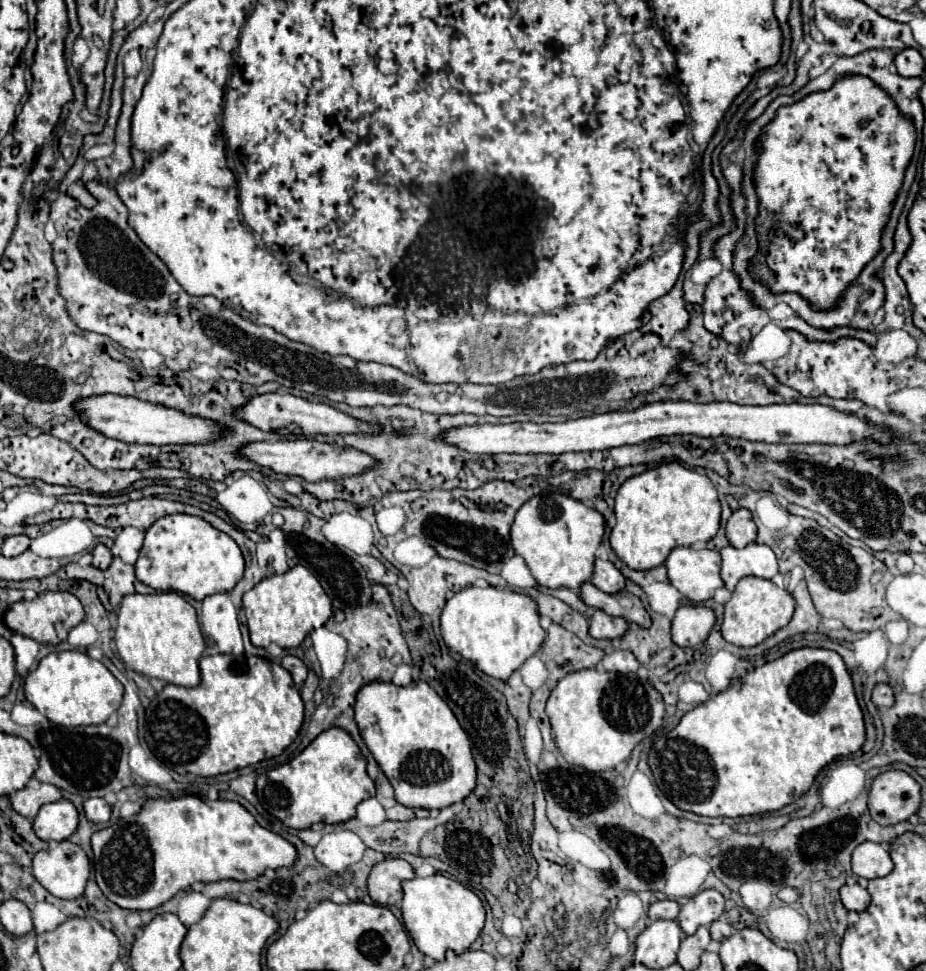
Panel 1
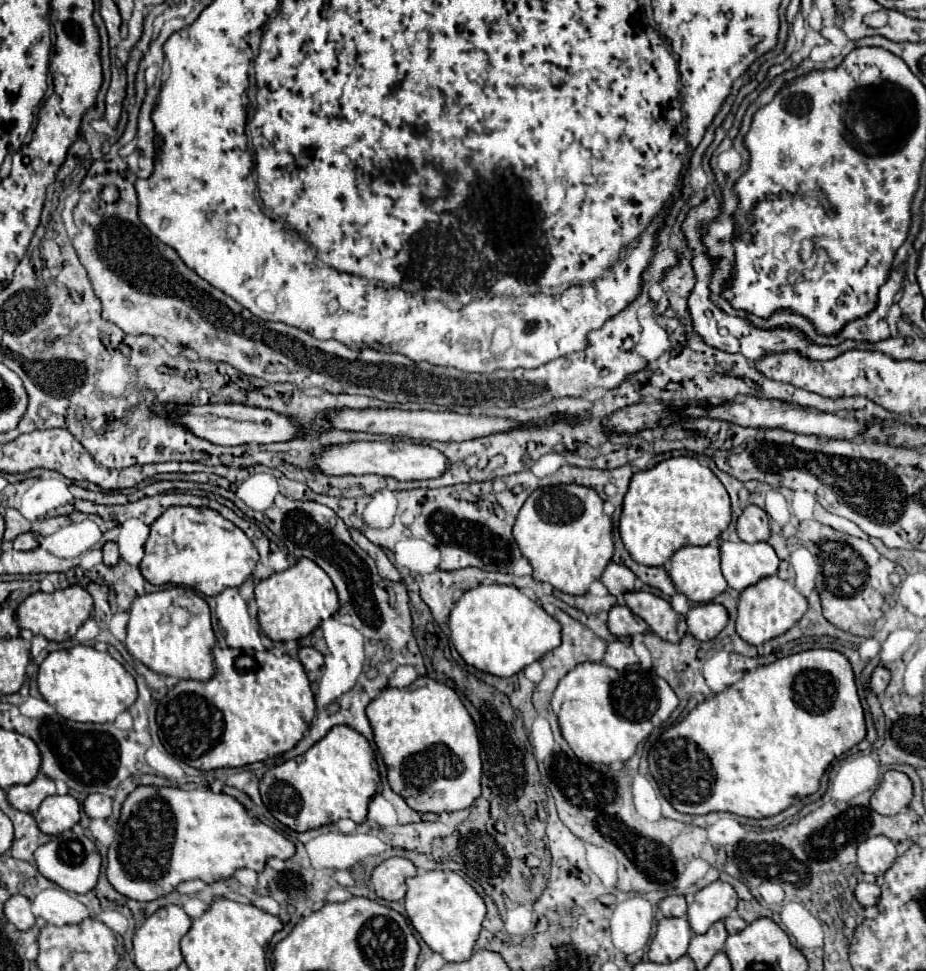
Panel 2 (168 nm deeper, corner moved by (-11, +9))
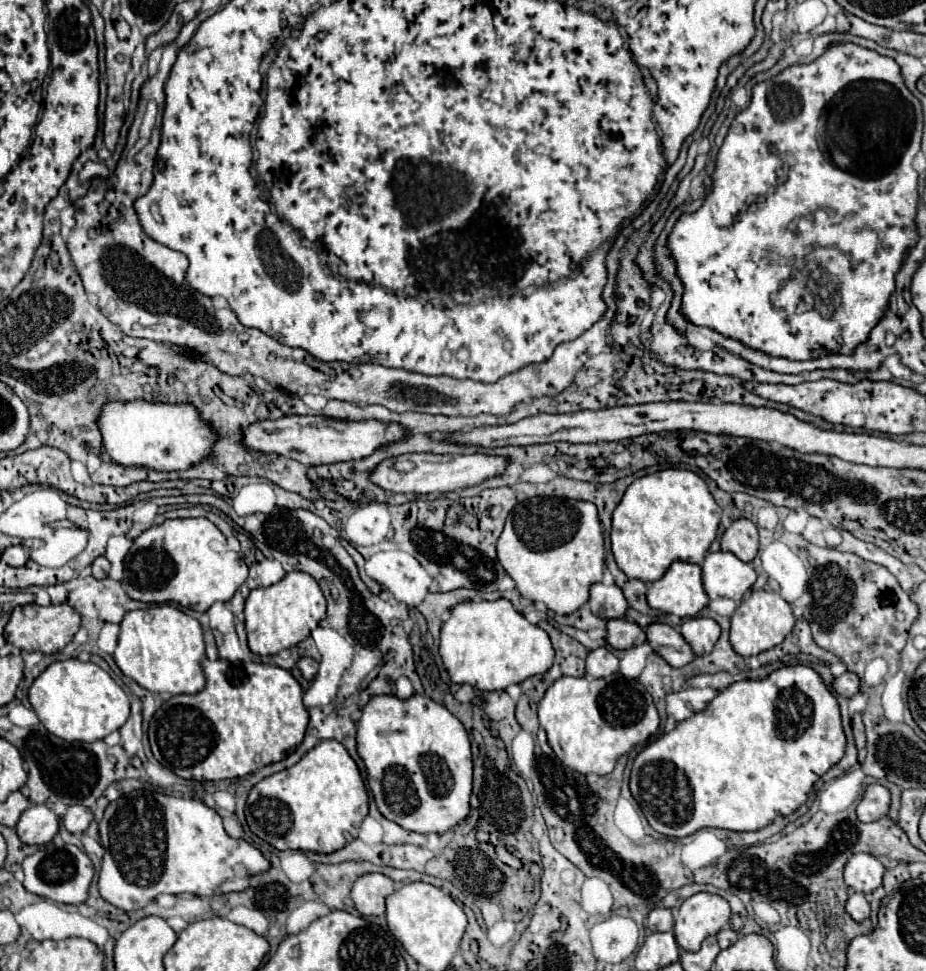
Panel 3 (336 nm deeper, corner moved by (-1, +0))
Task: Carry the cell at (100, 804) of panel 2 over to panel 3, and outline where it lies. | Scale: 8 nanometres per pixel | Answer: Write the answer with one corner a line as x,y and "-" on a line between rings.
73,805
73,807
67,807
67,813
63,815
63,827
73,835
81,835
89,827
91,819
93,819
93,813
87,807

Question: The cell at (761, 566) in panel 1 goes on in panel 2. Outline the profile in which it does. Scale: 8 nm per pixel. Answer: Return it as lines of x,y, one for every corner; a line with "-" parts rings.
723,542
721,544
721,570
727,584
735,590
743,590
755,584
759,578
777,574
779,556
767,542

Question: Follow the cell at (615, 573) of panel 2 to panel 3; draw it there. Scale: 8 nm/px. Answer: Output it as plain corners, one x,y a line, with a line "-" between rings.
597,583
591,587
589,607
593,615
609,621
609,619
623,619
629,605
627,605
623,591
617,585

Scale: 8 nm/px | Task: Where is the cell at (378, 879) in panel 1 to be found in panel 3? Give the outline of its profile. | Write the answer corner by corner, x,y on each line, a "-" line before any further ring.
367,873
355,881
351,899
363,917
377,917
385,913
385,897
393,891
393,881
389,877
381,873

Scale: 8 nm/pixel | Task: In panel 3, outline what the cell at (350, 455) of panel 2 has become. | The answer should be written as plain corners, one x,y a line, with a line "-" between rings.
411,453
411,455
399,455
399,457
385,459
371,475
371,481
391,493
415,493
415,495
449,493
449,491
481,485
483,481
501,475
507,469
507,465
509,465
507,457
487,455
487,453
471,453
471,455

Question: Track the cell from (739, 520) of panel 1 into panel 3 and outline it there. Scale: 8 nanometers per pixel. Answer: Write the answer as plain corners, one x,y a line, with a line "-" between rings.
737,519
721,537
721,551
729,551
747,563
757,555
757,547
757,527
749,519

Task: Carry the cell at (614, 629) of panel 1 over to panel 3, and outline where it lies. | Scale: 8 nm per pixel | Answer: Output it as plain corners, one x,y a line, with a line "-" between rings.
613,619
607,623
607,643
613,649
631,649
647,643
645,631
627,619

